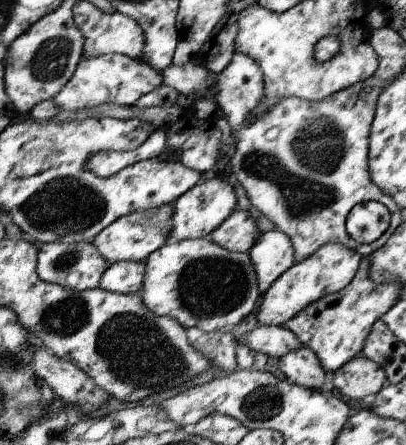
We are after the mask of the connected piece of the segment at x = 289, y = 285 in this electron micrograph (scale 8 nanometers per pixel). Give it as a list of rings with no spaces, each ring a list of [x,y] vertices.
[[[341,243],[324,244],[309,258],[296,262],[263,294],[263,304],[259,305],[259,312],[256,312],[258,325],[283,326],[323,296],[337,293],[349,286],[361,270],[361,264],[362,256],[355,249],[347,248]]]

